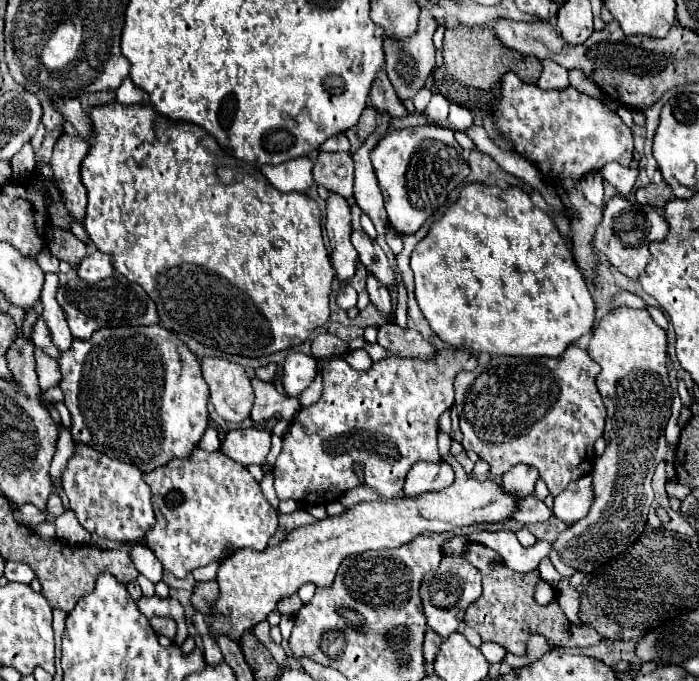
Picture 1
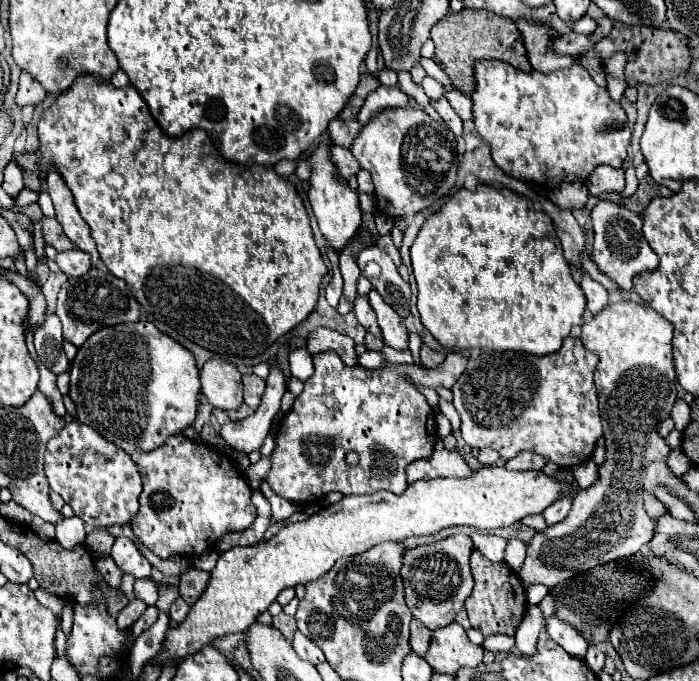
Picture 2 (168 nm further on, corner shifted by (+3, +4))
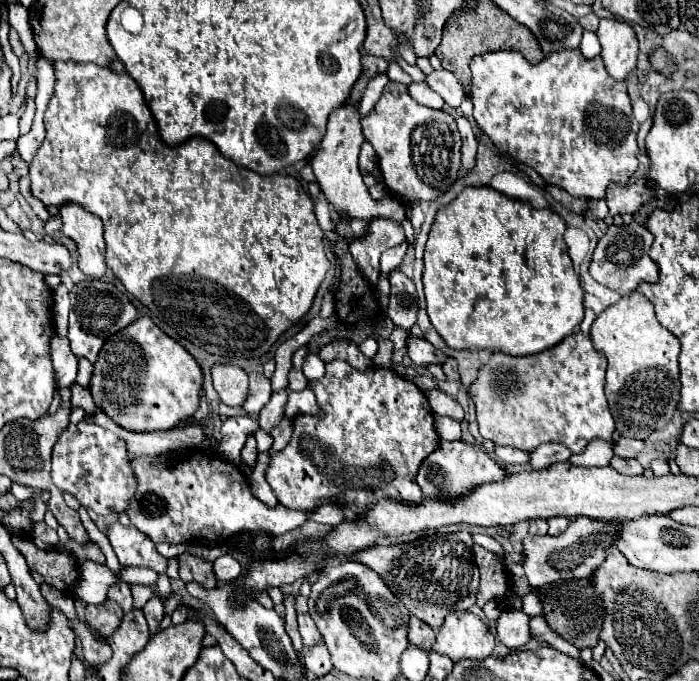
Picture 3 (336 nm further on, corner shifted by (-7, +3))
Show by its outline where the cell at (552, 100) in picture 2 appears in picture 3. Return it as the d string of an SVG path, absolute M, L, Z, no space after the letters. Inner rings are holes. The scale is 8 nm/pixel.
M579 49L571 53L555 53L541 63L531 65L517 51L493 51L473 57L473 117L485 135L493 141L501 155L509 155L513 163L533 167L549 185L557 185L575 197L601 199L611 181L627 185L637 169L637 129L627 87L611 81L601 57L585 59Z

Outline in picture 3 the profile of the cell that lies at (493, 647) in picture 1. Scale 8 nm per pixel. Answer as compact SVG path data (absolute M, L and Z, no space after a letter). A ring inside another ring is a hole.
M505 609L497 619L497 639L509 649L521 649L529 643L529 615L523 611Z

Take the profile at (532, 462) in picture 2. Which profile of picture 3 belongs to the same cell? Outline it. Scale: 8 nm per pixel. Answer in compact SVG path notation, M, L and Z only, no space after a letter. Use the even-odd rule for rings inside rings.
M547 443L547 445L539 445L537 449L533 449L529 453L529 463L533 469L543 469L551 463L557 461L567 461L571 457L571 451L565 445L559 443Z

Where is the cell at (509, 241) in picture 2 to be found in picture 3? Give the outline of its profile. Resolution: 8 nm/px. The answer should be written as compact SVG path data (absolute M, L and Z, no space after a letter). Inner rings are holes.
M483 185L483 187L465 187L455 201L451 201L445 207L441 207L437 211L435 223L431 225L429 239L427 239L427 245L425 245L423 285L425 285L425 299L427 299L427 315L431 319L431 325L443 337L443 341L451 349L487 349L491 353L501 351L501 353L507 353L507 355L535 355L535 353L543 353L547 349L553 349L567 335L573 335L575 329L583 321L583 313L585 313L583 295L585 293L581 289L579 275L575 273L573 263L571 263L569 253L567 253L567 243L563 239L565 229L567 229L565 221L559 215L555 215L550 208L533 209L529 203L505 197L503 193L495 191L489 185Z

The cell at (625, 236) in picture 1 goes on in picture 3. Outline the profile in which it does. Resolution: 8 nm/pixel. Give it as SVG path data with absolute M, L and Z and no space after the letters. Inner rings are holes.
M631 221L629 225L611 225L597 243L589 273L597 283L601 283L609 289L615 289L621 295L629 295L637 289L637 285L641 281L655 283L659 277L659 271L657 271L659 267L649 257L651 245L653 245L653 235L645 225L641 225L637 221Z

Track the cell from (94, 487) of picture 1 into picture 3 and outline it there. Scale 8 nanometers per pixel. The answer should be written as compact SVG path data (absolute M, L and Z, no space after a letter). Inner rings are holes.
M85 421L77 425L69 423L59 435L59 441L53 447L51 477L61 491L71 493L85 509L103 517L127 511L137 493L137 479L131 467L127 443L115 433Z

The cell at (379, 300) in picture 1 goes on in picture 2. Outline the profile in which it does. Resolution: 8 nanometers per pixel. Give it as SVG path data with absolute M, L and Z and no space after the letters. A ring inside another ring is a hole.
M377 290L369 292L369 302L373 310L377 312L377 322L383 334L383 342L395 350L407 350L409 348L409 330L403 324L403 318L393 312L389 304L377 294Z

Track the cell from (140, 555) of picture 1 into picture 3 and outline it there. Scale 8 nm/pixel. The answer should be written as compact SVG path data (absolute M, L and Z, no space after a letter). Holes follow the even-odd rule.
M113 521L107 529L107 537L123 567L149 567L157 573L165 573L167 559L159 555L155 543L143 537L133 525L123 527L119 521Z

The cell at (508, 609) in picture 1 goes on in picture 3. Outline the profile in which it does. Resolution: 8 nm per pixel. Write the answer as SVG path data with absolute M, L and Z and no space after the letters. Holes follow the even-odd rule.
M475 545L475 563L481 573L481 585L477 593L477 605L483 607L487 601L497 599L499 603L507 605L507 593L511 589L509 575L501 561L487 549Z

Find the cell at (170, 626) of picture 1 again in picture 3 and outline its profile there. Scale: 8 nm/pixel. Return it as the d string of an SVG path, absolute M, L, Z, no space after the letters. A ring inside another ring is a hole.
M153 597L147 601L147 605L143 607L143 613L147 617L147 623L149 623L149 631L151 635L155 635L159 631L159 623L161 619L165 617L165 607L163 607L163 601L159 597Z

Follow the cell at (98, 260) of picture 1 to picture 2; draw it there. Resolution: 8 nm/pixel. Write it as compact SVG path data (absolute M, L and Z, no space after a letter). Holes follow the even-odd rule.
M67 250L67 252L57 252L55 256L57 266L61 268L61 272L65 272L67 276L83 276L89 268L89 254L81 252L81 250Z

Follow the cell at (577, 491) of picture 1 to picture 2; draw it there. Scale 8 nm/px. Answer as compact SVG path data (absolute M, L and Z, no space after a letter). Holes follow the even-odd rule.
M563 496L563 498L557 500L555 504L551 504L551 506L543 512L543 518L545 518L547 526L553 526L553 524L561 522L561 520L569 514L569 508L571 508L571 498L569 498L569 496Z

